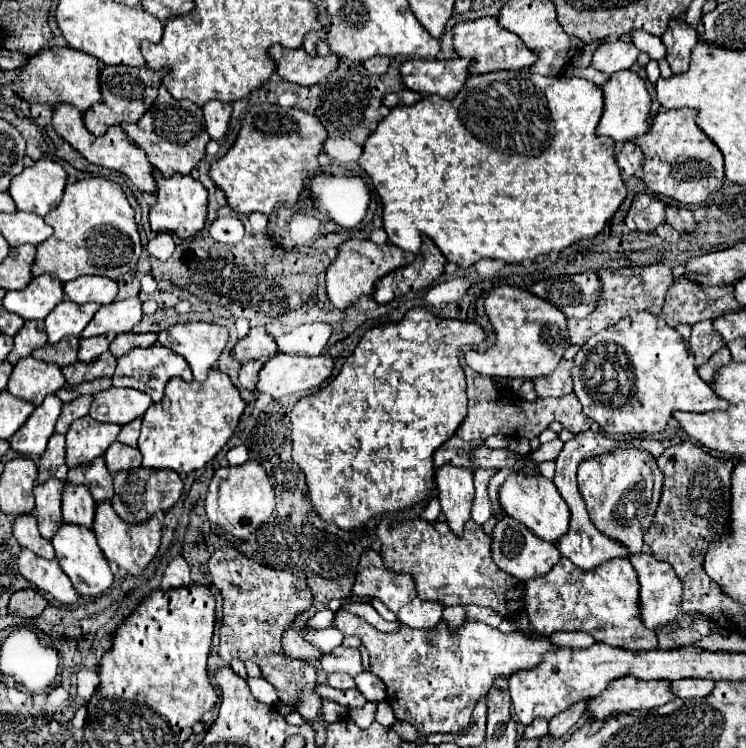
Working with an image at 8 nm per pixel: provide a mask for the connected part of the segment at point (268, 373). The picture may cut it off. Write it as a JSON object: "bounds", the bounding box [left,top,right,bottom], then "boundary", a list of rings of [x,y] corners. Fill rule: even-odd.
{"bounds":[256,354,334,398],"boundary":[[[292,354],[272,356],[260,370],[256,392],[282,398],[296,392],[318,390],[332,374],[334,362],[328,354],[302,358]]]}

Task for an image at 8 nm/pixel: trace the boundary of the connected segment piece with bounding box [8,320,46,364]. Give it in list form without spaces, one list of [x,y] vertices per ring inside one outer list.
[[[32,320],[22,326],[22,330],[14,336],[14,348],[8,354],[8,360],[16,364],[20,358],[30,356],[34,348],[40,348],[46,344],[46,332],[44,332],[44,320]]]

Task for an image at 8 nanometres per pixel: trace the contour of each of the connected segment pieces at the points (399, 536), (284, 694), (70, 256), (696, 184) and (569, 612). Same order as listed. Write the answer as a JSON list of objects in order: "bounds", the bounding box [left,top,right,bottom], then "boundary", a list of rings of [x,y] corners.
[{"bounds":[376,518,524,618],"boundary":[[[382,518],[376,526],[376,536],[382,542],[382,560],[388,570],[404,570],[410,574],[420,600],[442,602],[444,606],[478,604],[490,606],[506,618],[514,618],[524,610],[522,582],[498,570],[490,554],[490,538],[474,520],[466,522],[462,538],[454,536],[446,522],[426,522],[422,518],[398,520]]]},{"bounds":[208,546,322,722],"boundary":[[[232,546],[216,550],[208,562],[208,570],[212,576],[212,584],[220,590],[220,596],[222,596],[222,626],[220,626],[218,656],[224,662],[230,662],[232,658],[238,658],[242,662],[244,660],[256,662],[258,668],[262,670],[262,678],[268,680],[276,688],[278,698],[284,704],[294,706],[308,722],[316,720],[320,714],[320,700],[322,700],[318,694],[312,692],[316,686],[316,668],[312,664],[308,664],[306,660],[294,660],[294,658],[288,658],[282,654],[282,632],[292,626],[292,620],[300,612],[304,612],[312,606],[312,594],[310,594],[306,582],[288,572],[280,572],[280,570],[266,568],[262,564],[256,564],[254,560],[246,558]]]},{"bounds":[32,178,142,282],"boundary":[[[84,178],[66,184],[62,202],[44,216],[54,228],[54,234],[36,246],[32,274],[48,274],[60,282],[74,280],[86,274],[108,276],[118,280],[122,274],[132,272],[142,246],[134,222],[134,210],[126,200],[120,184],[104,178]]]},{"bounds":[634,108,724,206],"boundary":[[[678,108],[658,112],[652,118],[650,130],[634,140],[644,152],[642,180],[656,192],[676,198],[682,204],[694,206],[706,200],[706,196],[724,182],[724,160],[714,142],[696,126],[696,112],[692,108]]]},{"bounds":[526,558,658,650],"boundary":[[[612,558],[594,570],[582,570],[570,560],[560,560],[542,578],[532,578],[526,586],[526,612],[538,634],[586,632],[596,642],[624,650],[650,650],[658,640],[640,622],[638,578],[628,558]]]}]

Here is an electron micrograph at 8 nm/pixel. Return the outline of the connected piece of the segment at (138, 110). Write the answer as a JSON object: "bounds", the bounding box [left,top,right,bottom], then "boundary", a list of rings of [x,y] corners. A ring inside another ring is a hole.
{"bounds":[82,66,162,136],"boundary":[[[100,66],[100,90],[102,90],[102,102],[98,106],[92,106],[84,112],[82,120],[84,126],[94,134],[102,136],[106,132],[106,126],[120,124],[120,122],[138,122],[142,114],[150,108],[150,104],[158,96],[158,86],[162,82],[162,74],[158,70],[150,68],[132,68],[132,66]]]}

